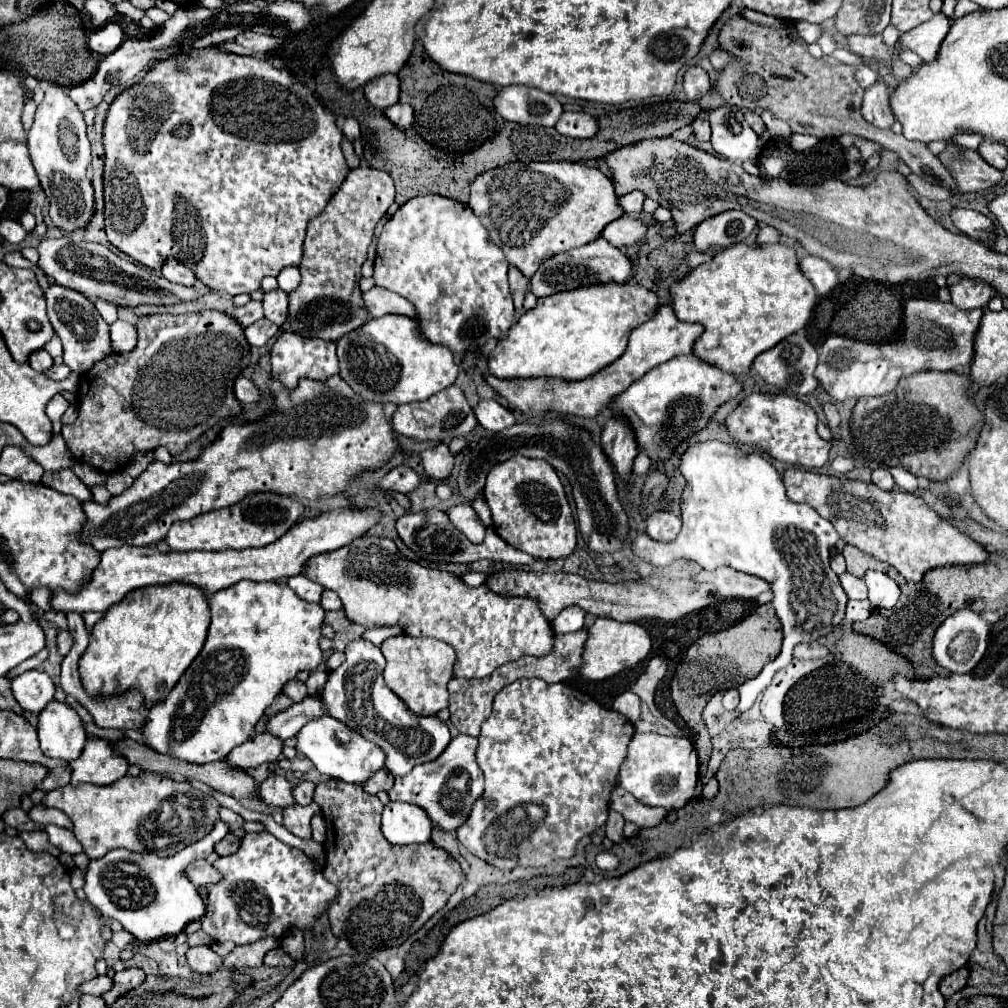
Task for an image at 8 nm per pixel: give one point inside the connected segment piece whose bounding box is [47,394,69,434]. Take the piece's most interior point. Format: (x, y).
(57, 405)

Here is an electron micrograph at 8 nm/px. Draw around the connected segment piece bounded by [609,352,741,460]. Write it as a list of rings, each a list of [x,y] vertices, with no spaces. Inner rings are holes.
[[[691,352],[675,356],[671,362],[659,364],[647,372],[643,378],[631,384],[623,396],[617,396],[609,404],[609,410],[613,414],[627,416],[637,436],[637,446],[651,460],[667,460],[681,440],[705,428],[717,406],[729,402],[739,392],[741,384],[733,374],[701,360]]]

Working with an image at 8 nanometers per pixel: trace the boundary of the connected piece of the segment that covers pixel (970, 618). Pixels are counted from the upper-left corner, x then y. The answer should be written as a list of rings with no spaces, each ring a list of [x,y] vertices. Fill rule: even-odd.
[[[959,610],[959,612],[951,614],[951,616],[937,628],[937,632],[935,632],[935,636],[933,636],[933,658],[935,658],[935,662],[937,662],[939,666],[951,670],[951,672],[959,672],[959,674],[971,672],[971,670],[977,666],[977,662],[981,660],[981,656],[985,654],[985,650],[987,650],[987,648],[981,648],[981,630],[983,630],[983,642],[987,642],[989,626],[981,620],[981,616],[979,616],[977,612],[973,612],[973,610]],[[965,630],[969,630],[969,632],[975,634],[975,638],[977,638],[977,650],[975,650],[975,654],[971,656],[969,662],[957,664],[957,662],[949,656],[947,648],[949,648],[951,640],[953,640],[959,632],[965,632]]]

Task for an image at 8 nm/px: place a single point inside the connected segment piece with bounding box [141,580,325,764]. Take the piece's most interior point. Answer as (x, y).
(261, 634)

